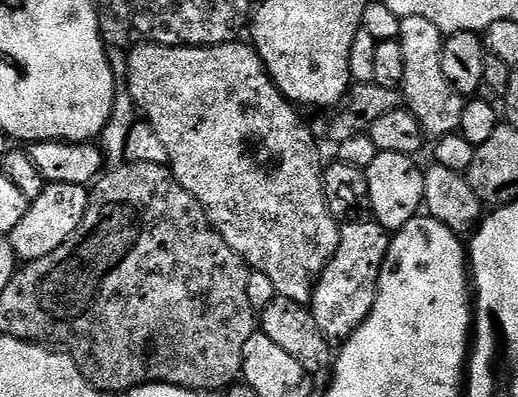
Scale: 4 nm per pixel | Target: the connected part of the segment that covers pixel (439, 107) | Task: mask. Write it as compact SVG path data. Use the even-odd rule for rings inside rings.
M409 16L401 21L399 43L405 48L405 80L401 87L401 98L406 109L417 116L424 135L432 139L446 134L454 134L461 124L461 112L465 101L464 95L458 94L445 80L445 72L441 72L441 48L443 47L444 33L425 20L425 16Z

